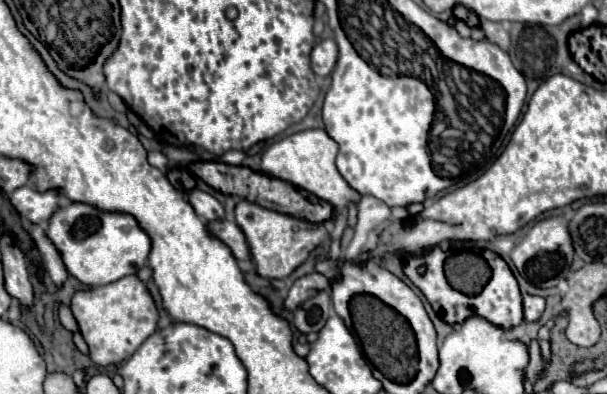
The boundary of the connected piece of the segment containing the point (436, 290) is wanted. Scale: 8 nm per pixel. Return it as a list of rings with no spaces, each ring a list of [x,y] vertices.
[[[440,248],[426,250],[420,256],[408,256],[408,258],[402,260],[402,264],[404,264],[404,272],[412,280],[412,284],[420,288],[420,292],[432,304],[434,312],[440,314],[442,320],[448,322],[450,326],[460,324],[460,322],[464,322],[470,316],[482,316],[484,320],[488,320],[494,326],[514,328],[514,326],[518,326],[522,322],[522,296],[520,296],[520,290],[518,290],[518,282],[516,282],[512,270],[508,268],[508,264],[498,254],[494,254],[490,250],[480,250],[479,252],[480,256],[490,264],[492,278],[490,278],[490,282],[484,286],[484,290],[478,296],[460,294],[460,292],[456,292],[446,282],[446,276],[444,276],[444,260],[448,256]]]

